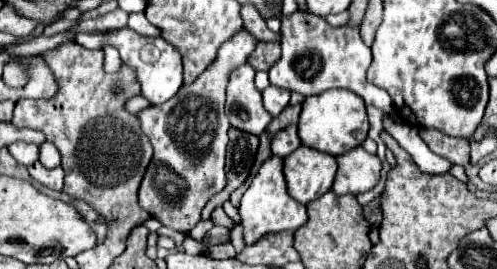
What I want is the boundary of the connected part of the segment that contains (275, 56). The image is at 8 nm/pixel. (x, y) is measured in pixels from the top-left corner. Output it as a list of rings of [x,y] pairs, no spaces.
[[[260,41],[256,45],[256,49],[254,49],[254,53],[250,55],[248,63],[256,71],[268,71],[278,59],[280,59],[280,43],[276,43],[276,41],[270,41],[270,43]]]

